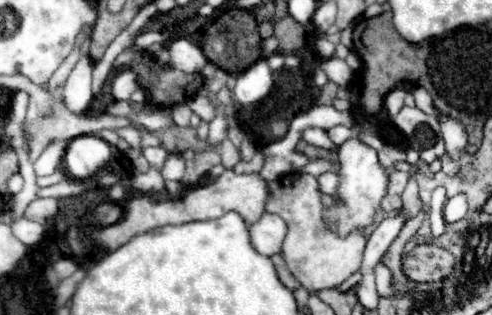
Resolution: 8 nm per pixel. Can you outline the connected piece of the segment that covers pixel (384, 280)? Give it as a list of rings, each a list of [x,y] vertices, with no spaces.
[[[378,263],[376,265],[376,269],[374,269],[374,273],[376,273],[376,287],[378,287],[378,293],[380,293],[380,297],[386,297],[386,299],[390,299],[392,295],[394,295],[394,291],[392,291],[392,275],[390,275],[390,271],[388,271],[388,267],[386,265],[382,265],[382,263]]]

